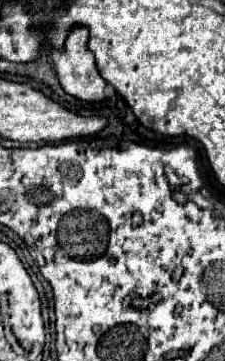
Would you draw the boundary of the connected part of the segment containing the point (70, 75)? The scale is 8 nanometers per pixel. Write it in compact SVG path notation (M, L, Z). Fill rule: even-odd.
M77 27L71 29L63 51L49 51L65 93L81 101L95 103L107 99L107 83L95 65L95 57L87 49L87 39L89 31L85 27Z

